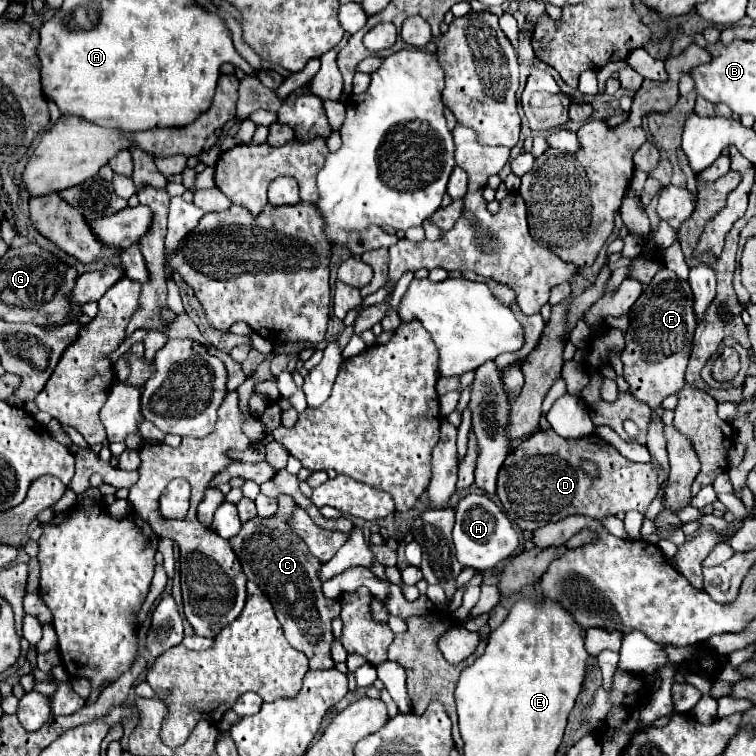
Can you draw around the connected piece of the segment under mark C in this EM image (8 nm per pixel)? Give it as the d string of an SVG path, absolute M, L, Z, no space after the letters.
M279 495L279 511L271 519L249 519L241 525L241 531L231 537L231 547L241 561L241 567L253 583L271 599L275 615L285 631L287 641L303 651L309 659L311 669L333 669L335 661L331 659L333 631L331 621L339 617L341 603L339 599L327 599L321 591L321 561L307 551L307 543L291 531L291 511L295 511L295 501L289 495Z

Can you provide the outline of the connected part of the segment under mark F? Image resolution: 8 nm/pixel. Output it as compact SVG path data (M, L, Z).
M663 267L657 271L657 275L651 279L649 285L643 287L643 293L639 295L639 299L635 301L635 305L629 311L629 319L631 325L625 333L625 351L621 353L621 361L623 361L623 377L631 387L633 397L637 397L639 401L645 401L649 407L659 407L661 401L667 395L677 393L683 387L683 373L687 367L687 359L691 355L691 347L693 347L693 333L697 327L697 315L693 309L693 291L689 287L687 281L675 281L669 279L673 277L673 273Z

